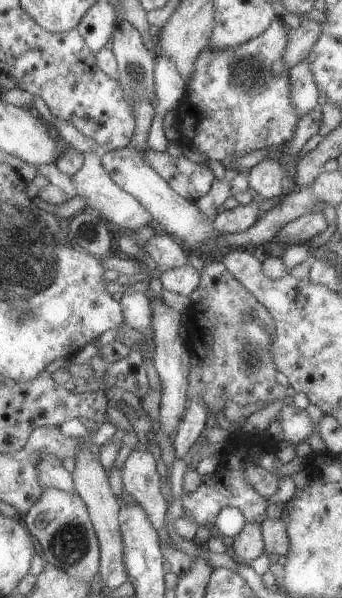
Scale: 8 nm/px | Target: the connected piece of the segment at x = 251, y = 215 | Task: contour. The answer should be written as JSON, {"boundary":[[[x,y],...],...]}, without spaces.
{"boundary":[[[253,202],[251,206],[239,204],[232,210],[228,209],[219,213],[213,226],[215,226],[217,232],[226,234],[241,233],[251,228],[261,214],[261,206],[257,202]]]}

